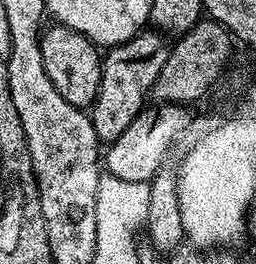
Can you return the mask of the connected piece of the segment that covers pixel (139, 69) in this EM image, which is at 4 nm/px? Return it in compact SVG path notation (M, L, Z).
M140 32L128 42L110 47L102 55L101 88L97 88L95 103L89 107L93 132L97 132L100 143L109 144L117 140L117 136L133 124L135 117L145 109L146 98L149 98L149 92L154 91L161 68L165 68L168 39L159 32L147 33Z

